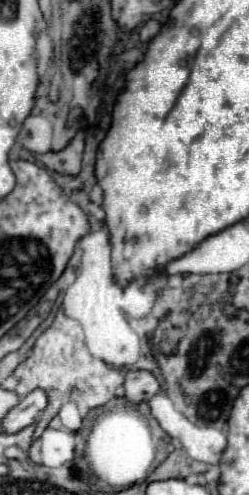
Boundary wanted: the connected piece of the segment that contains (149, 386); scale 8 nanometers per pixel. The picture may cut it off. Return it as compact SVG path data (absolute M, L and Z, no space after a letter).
M128 371L124 391L126 391L124 397L130 403L144 403L150 401L160 391L160 383L150 371Z

